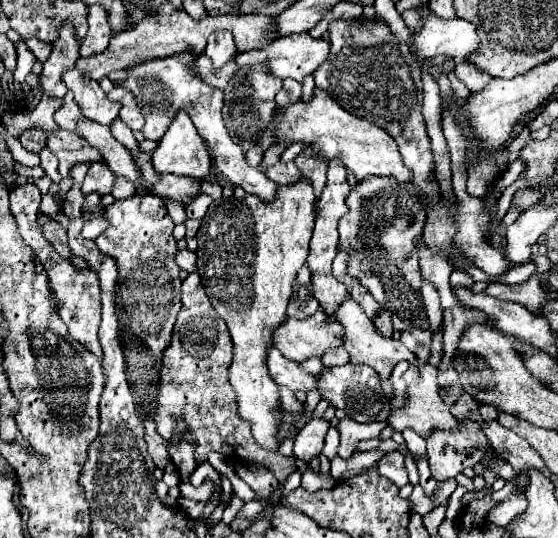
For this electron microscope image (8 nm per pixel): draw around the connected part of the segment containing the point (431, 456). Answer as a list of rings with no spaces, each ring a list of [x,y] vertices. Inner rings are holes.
[[[458,419],[460,425],[454,431],[430,433],[428,443],[428,463],[436,479],[452,479],[466,467],[478,465],[488,449],[488,439],[480,425],[474,421]]]

